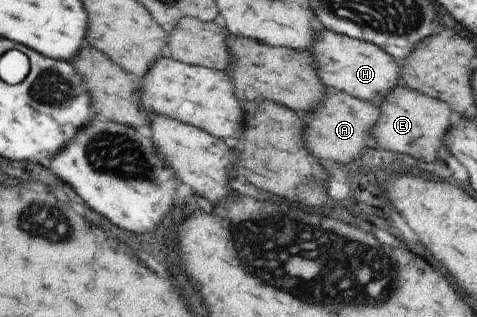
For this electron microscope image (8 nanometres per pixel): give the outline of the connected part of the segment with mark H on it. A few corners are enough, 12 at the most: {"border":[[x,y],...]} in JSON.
{"border":[[323,28],[309,51],[326,88],[374,106],[402,82],[377,45]]}

